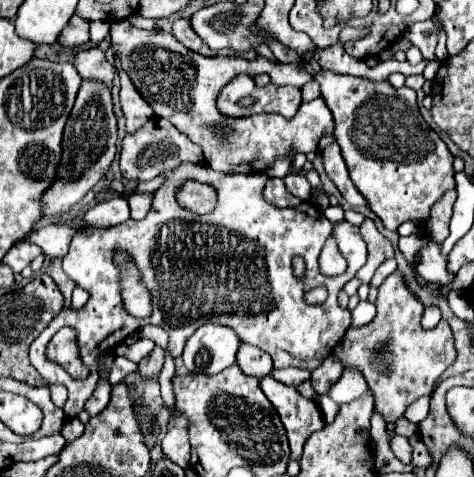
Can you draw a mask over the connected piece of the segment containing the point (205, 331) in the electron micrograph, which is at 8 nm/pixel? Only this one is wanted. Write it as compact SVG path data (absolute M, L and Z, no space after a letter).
M204 324L200 326L184 346L184 366L194 374L218 374L236 362L236 348L240 338L228 326Z

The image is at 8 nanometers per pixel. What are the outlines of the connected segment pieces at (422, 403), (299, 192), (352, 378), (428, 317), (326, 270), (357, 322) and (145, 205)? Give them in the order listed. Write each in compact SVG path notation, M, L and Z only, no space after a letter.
M420 398L420 400L416 400L416 404L410 404L410 406L408 406L404 418L406 418L408 422L418 424L420 420L424 420L424 416L428 416L428 404L430 404L430 398Z
M288 174L286 178L284 178L284 184L286 184L286 190L290 192L290 194L294 194L296 198L300 198L302 202L306 202L306 200L310 200L310 184L308 184L308 180L304 178L304 176L298 176L298 174Z
M344 370L342 374L342 380L338 380L338 384L332 386L330 390L330 398L338 404L350 404L352 400L364 396L364 392L370 392L368 384L364 382L362 374L360 372L350 372L350 370Z
M436 306L426 308L424 316L422 316L422 326L424 328L434 328L438 322L440 322L440 310Z
M330 236L324 244L324 250L320 252L320 272L324 276L338 276L346 270L346 258L340 254L334 236Z
M364 300L364 302L360 302L360 304L352 310L352 318L354 318L352 326L364 326L364 324L370 322L374 316L376 316L374 304L368 302L368 300Z
M144 192L144 194L132 194L126 198L128 206L130 206L130 218L132 220L140 220L150 212L152 206L152 194Z

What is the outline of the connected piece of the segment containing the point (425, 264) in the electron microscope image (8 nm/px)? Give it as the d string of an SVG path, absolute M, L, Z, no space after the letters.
M428 242L416 256L416 270L428 282L438 282L442 286L454 280L454 274L446 270L446 258L440 254L440 246L436 242Z

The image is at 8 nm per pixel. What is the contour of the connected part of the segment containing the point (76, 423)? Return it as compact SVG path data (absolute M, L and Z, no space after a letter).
M78 418L66 420L66 424L64 424L64 428L62 428L62 436L66 438L66 442L80 438L82 432L84 432L84 424L82 424Z

